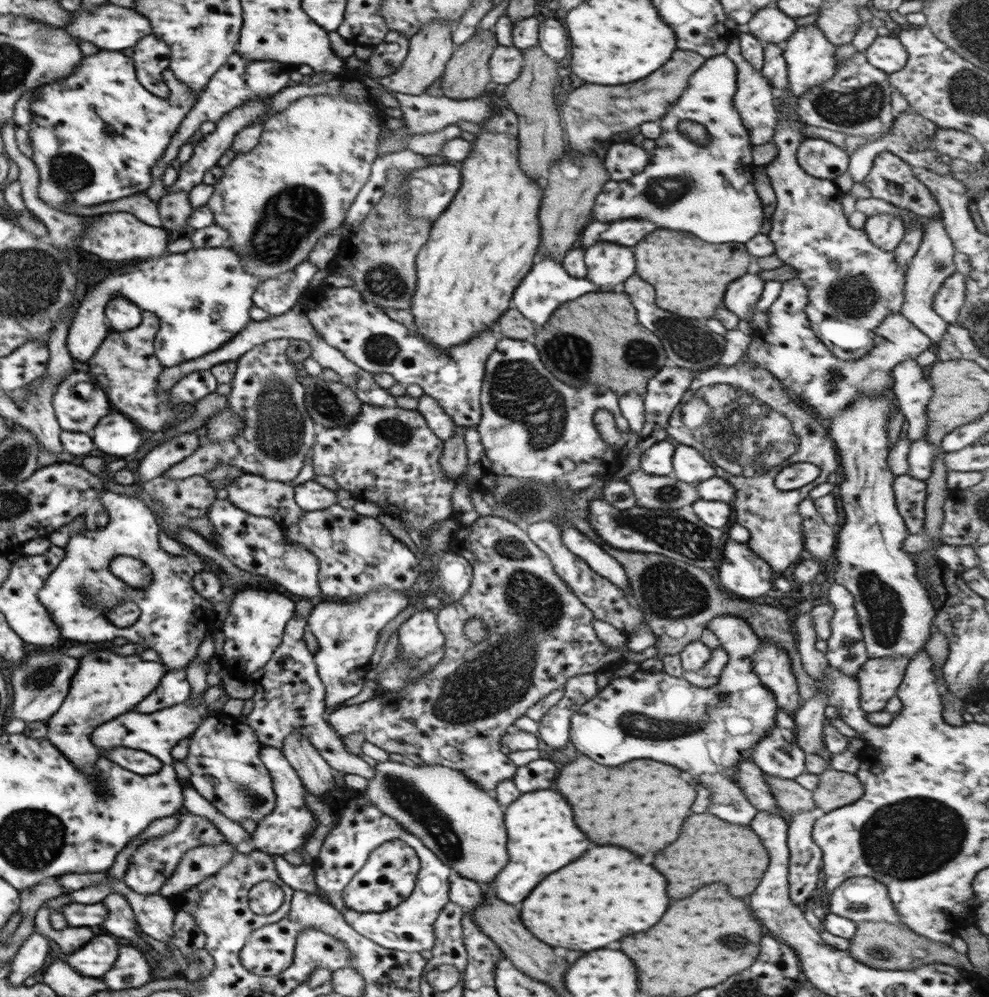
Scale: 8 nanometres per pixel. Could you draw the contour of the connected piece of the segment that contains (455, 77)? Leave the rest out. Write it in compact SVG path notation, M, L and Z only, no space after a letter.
M490 30L477 32L461 45L455 47L449 60L446 60L444 72L441 75L440 89L445 98L457 101L475 99L491 87L488 71L488 60L493 50L498 46L496 37Z

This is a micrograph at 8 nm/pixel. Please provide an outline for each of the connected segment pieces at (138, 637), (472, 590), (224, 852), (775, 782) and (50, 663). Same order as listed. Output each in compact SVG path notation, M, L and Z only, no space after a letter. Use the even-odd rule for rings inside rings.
M106 490L99 494L99 502L106 510L107 525L100 530L71 533L62 548L63 560L49 573L37 592L38 602L49 612L60 638L103 642L119 636L154 650L166 670L185 668L196 656L206 631L212 629L215 614L211 602L194 592L192 576L205 570L220 573L219 566L212 559L204 559L195 552L187 551L178 557L165 552L159 546L157 535L161 530L148 502ZM116 556L141 560L151 571L151 584L145 588L131 588L113 576L108 564ZM83 599L87 599L86 603ZM123 601L134 602L140 614L133 624L115 628L103 612Z
M492 515L480 516L475 522L459 527L456 532L454 532L452 541L455 543L456 552L462 553L462 557L471 565L472 575L470 586L467 588L467 592L461 596L461 600L444 606L436 614L436 625L444 634L444 653L442 654L442 657L437 661L435 666L432 666L428 672L425 672L424 677L416 677L415 683L408 681L407 686L403 691L395 692L394 690L384 690L375 699L369 699L362 703L349 706L339 706L325 717L325 722L327 722L327 724L333 728L333 732L340 737L353 732L361 732L367 742L371 742L371 744L374 744L377 748L381 748L381 750L385 750L387 753L396 752L397 754L404 756L409 763L421 766L443 765L447 768L457 769L473 784L477 784L479 788L492 794L497 784L502 782L502 780L510 780L515 774L516 766L507 759L507 755L499 751L500 738L505 735L507 728L514 724L516 718L524 715L527 708L531 707L532 704L537 703L538 700L542 699L545 695L549 695L551 691L561 689L563 683L572 676L595 673L597 669L609 665L619 658L624 658L626 663L640 663L641 661L655 657L656 647L655 645L649 646L644 648L641 652L636 653L631 652L626 647L626 643L621 644L621 646L616 649L607 647L599 640L599 638L597 638L595 633L593 633L591 624L595 618L592 615L592 612L587 609L586 606L583 606L572 592L569 592L569 590L565 588L565 584L555 574L552 562L545 556L545 553L540 548L537 548L535 544L530 541L530 538L526 533L515 526L515 524ZM471 617L479 617L485 623L486 629L488 630L486 638L484 638L482 642L478 642L478 644L467 641L464 632L462 631L464 622ZM443 746L453 746L455 750L459 750L459 752L457 752L459 756L455 756L455 753L447 754L447 758L435 756Z
M221 841L213 846L201 845L190 848L181 855L171 876L167 877L157 893L167 899L185 892L204 878L214 875L231 860L234 852L234 845L227 841Z
M764 774L764 779L785 817L805 810L813 810L816 807L812 801L812 791L805 790L794 780L777 778L768 774Z
M41 650L24 657L22 663L18 664L15 671L10 674L11 690L13 690L11 718L19 718L23 722L45 723L63 702L69 688L69 680L75 674L75 670L77 670L77 658L69 658L57 652Z

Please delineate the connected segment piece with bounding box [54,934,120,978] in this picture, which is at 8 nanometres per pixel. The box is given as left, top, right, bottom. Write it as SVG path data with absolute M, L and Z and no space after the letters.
M93 936L83 947L65 956L54 954L55 962L69 966L75 974L83 977L101 978L113 967L117 959L118 940L111 936Z

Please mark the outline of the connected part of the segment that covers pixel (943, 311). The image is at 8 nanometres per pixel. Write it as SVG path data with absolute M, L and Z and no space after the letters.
M957 271L950 274L935 291L931 308L947 324L957 320L958 308L964 301L965 276Z

